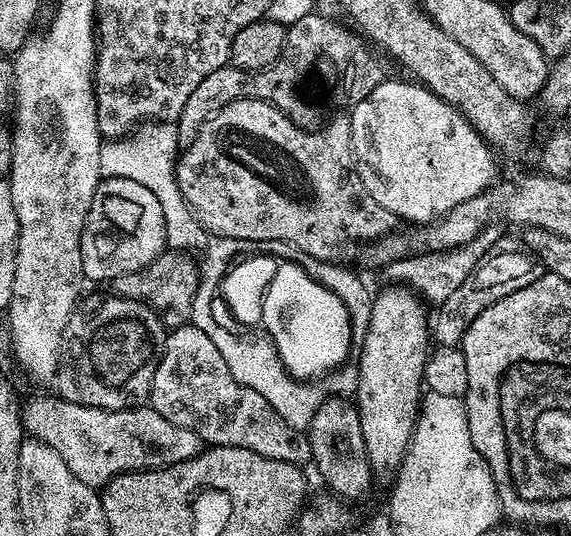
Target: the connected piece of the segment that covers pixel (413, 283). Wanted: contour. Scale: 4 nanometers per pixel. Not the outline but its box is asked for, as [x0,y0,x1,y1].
[380,224,502,303]

